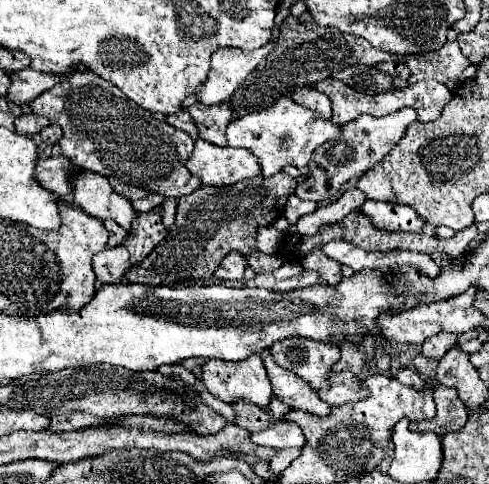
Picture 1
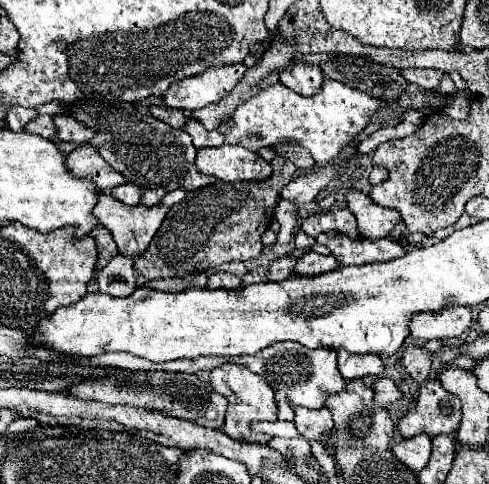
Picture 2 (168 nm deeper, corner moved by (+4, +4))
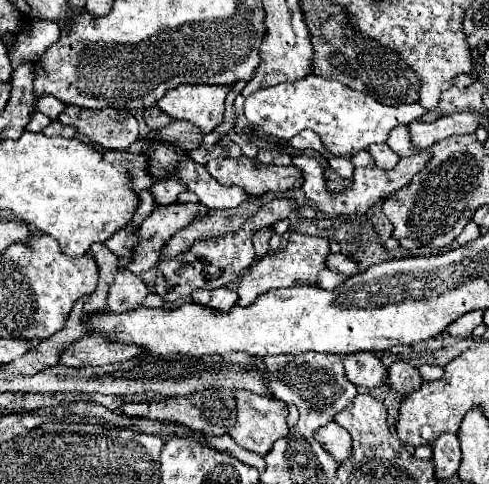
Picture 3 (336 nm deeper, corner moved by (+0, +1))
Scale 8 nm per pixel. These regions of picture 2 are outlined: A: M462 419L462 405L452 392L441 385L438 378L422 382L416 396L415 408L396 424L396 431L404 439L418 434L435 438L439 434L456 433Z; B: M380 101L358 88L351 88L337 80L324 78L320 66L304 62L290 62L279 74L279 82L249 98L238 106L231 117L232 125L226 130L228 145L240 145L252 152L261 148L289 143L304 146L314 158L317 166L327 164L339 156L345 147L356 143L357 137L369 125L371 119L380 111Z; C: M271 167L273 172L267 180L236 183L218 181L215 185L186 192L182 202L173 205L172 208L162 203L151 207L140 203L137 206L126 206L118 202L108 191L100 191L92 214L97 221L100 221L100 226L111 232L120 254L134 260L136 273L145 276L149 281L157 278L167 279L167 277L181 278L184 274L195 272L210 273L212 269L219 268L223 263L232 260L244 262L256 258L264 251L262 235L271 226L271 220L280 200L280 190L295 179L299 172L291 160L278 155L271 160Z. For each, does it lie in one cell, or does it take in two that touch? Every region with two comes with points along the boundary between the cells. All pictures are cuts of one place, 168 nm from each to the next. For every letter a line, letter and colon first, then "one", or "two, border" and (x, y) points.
A: one
B: two, border (324, 78), (315, 93), (308, 96), (297, 93), (279, 81)
C: two, border (168, 208), (147, 247), (134, 261)

